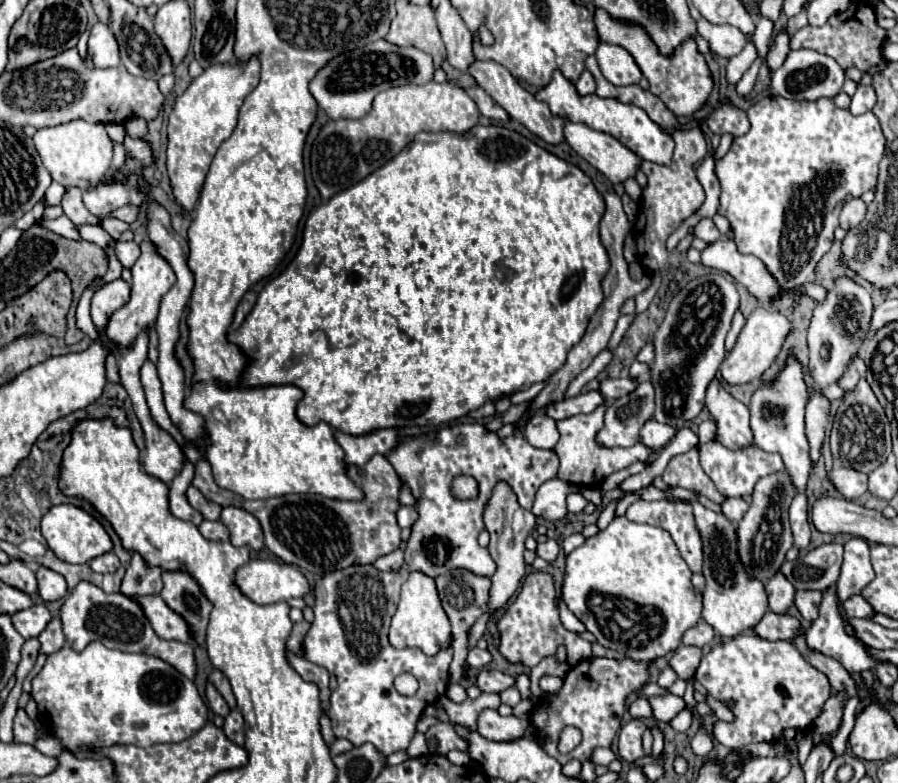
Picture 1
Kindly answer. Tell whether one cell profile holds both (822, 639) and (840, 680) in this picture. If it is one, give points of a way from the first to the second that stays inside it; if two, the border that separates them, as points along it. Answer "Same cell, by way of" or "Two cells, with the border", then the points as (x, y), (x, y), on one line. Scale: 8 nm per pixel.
Two cells, with the border (806, 631), (807, 649), (819, 651), (823, 655), (837, 659), (851, 674)

